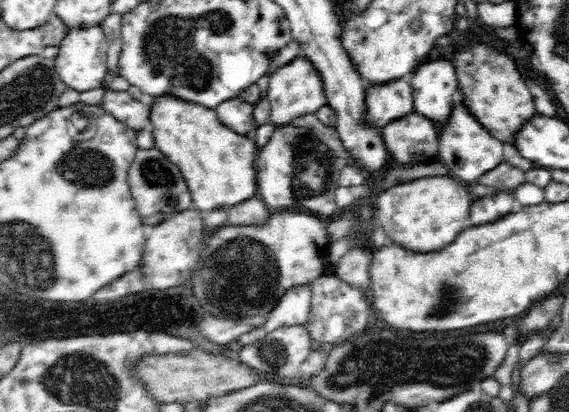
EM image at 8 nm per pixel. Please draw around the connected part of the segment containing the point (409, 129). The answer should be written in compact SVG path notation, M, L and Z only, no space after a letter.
M412 112L382 129L391 159L399 165L428 164L439 158L439 127L428 117Z

